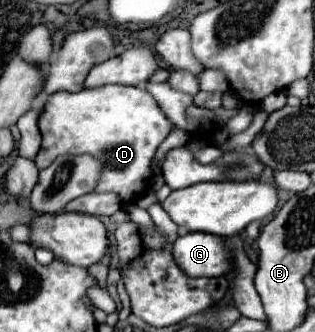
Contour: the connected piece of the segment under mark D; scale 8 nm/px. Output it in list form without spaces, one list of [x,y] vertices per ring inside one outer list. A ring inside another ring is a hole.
[[[104,85],[98,89],[82,89],[78,93],[58,91],[48,95],[46,105],[40,113],[38,127],[42,133],[42,147],[36,155],[36,167],[46,169],[56,157],[60,155],[94,155],[96,159],[104,161],[104,171],[100,175],[100,181],[94,189],[94,193],[116,193],[124,203],[130,203],[144,195],[150,189],[152,181],[152,169],[150,163],[154,159],[154,153],[158,145],[168,137],[172,131],[172,123],[156,109],[156,101],[148,97],[146,89],[140,87],[124,87],[124,85]]]

